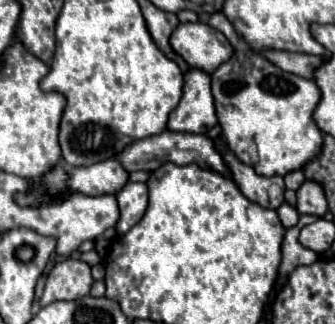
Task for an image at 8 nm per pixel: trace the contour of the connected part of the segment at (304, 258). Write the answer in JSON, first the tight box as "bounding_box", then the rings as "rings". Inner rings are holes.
{"bounding_box":[276,215,319,291],"rings":[[[301,215],[298,223],[286,230],[286,238],[282,244],[282,264],[280,264],[280,280],[276,282],[276,291],[280,291],[280,286],[286,282],[288,274],[302,264],[314,264],[318,260],[318,254],[314,254],[308,248],[302,248],[298,244],[300,230],[305,226],[319,219],[314,215]]]}

